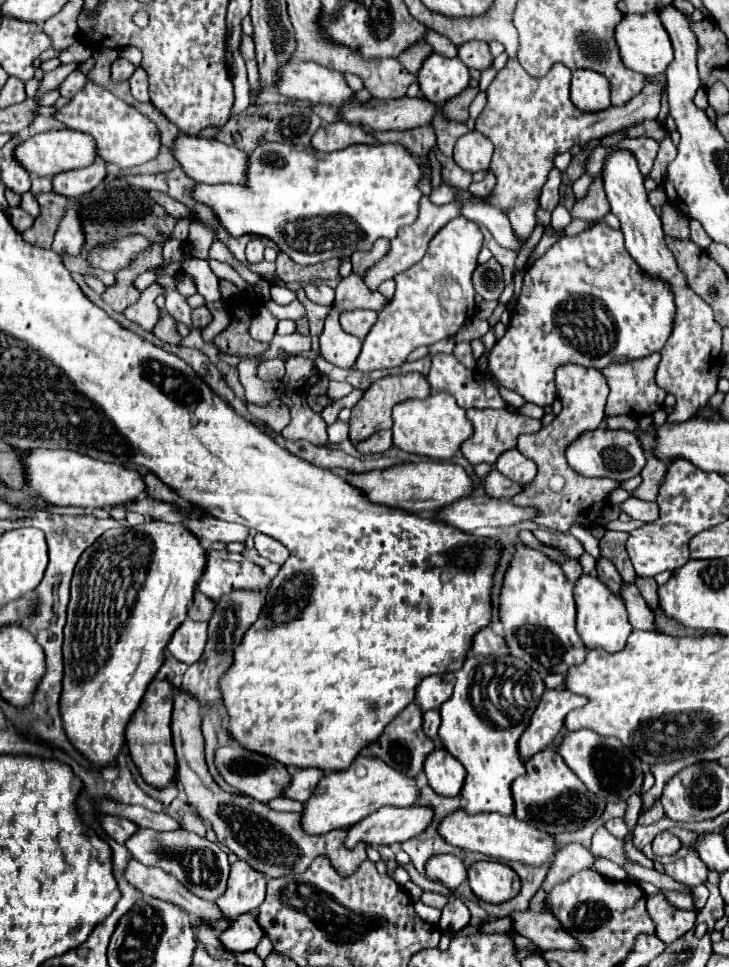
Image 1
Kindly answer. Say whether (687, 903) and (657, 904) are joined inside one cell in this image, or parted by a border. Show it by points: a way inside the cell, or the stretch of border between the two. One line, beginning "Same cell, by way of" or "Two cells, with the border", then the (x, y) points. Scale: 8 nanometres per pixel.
Two cells, with the border (663, 891), (664, 896), (674, 906), (677, 906), (682, 910), (694, 911), (697, 914)

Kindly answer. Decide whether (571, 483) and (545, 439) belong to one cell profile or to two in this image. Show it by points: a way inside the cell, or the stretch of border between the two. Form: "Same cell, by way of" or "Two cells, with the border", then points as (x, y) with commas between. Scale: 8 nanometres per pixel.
Same cell, by way of (558, 461)

